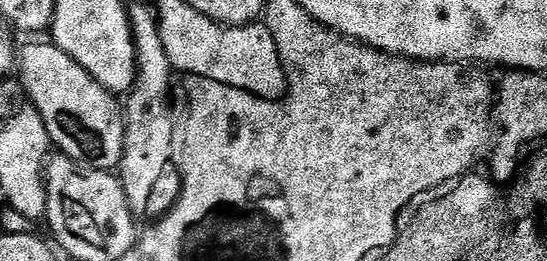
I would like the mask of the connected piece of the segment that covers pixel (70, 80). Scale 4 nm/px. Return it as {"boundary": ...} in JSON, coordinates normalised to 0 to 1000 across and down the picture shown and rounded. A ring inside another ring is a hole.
{"boundary":[[[99,165],[84,169],[49,172],[44,188],[33,192],[31,284],[35,280],[33,307],[38,314],[40,352],[44,341],[57,368],[55,398],[75,441],[95,559],[113,598],[179,648],[208,651],[225,602],[232,498],[229,418],[219,375],[192,333],[185,333],[185,318],[177,318],[177,303],[170,303],[170,287],[163,287],[155,257],[148,257],[132,218],[119,211],[119,195],[106,188]]]}

